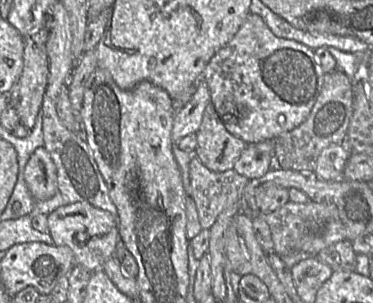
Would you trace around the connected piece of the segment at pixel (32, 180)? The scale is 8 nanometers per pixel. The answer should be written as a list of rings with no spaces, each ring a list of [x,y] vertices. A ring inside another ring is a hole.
[[[44,147],[37,148],[28,159],[24,179],[37,201],[47,200],[59,193],[56,166]]]

